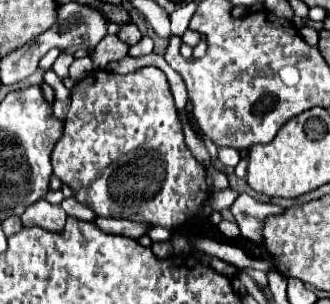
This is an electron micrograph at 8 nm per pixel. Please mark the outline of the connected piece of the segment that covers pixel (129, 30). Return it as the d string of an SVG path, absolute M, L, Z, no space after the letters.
M122 23L120 31L118 31L118 39L126 45L136 45L140 41L142 33L138 31L138 27L134 23Z

